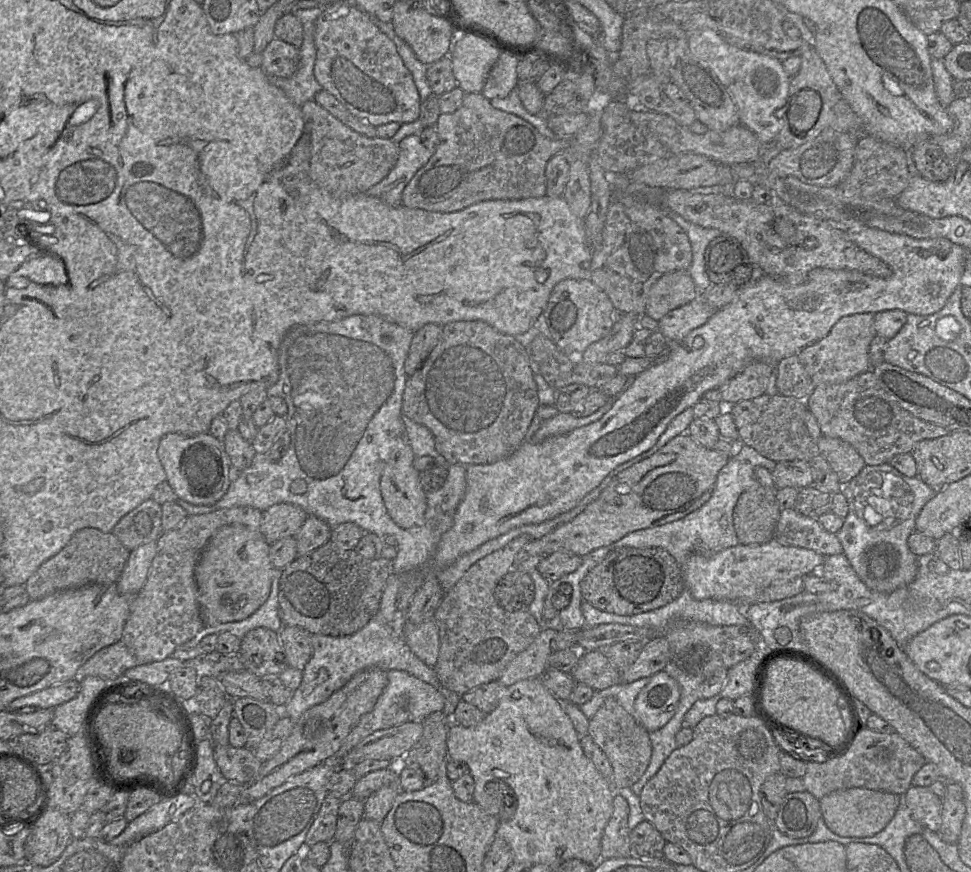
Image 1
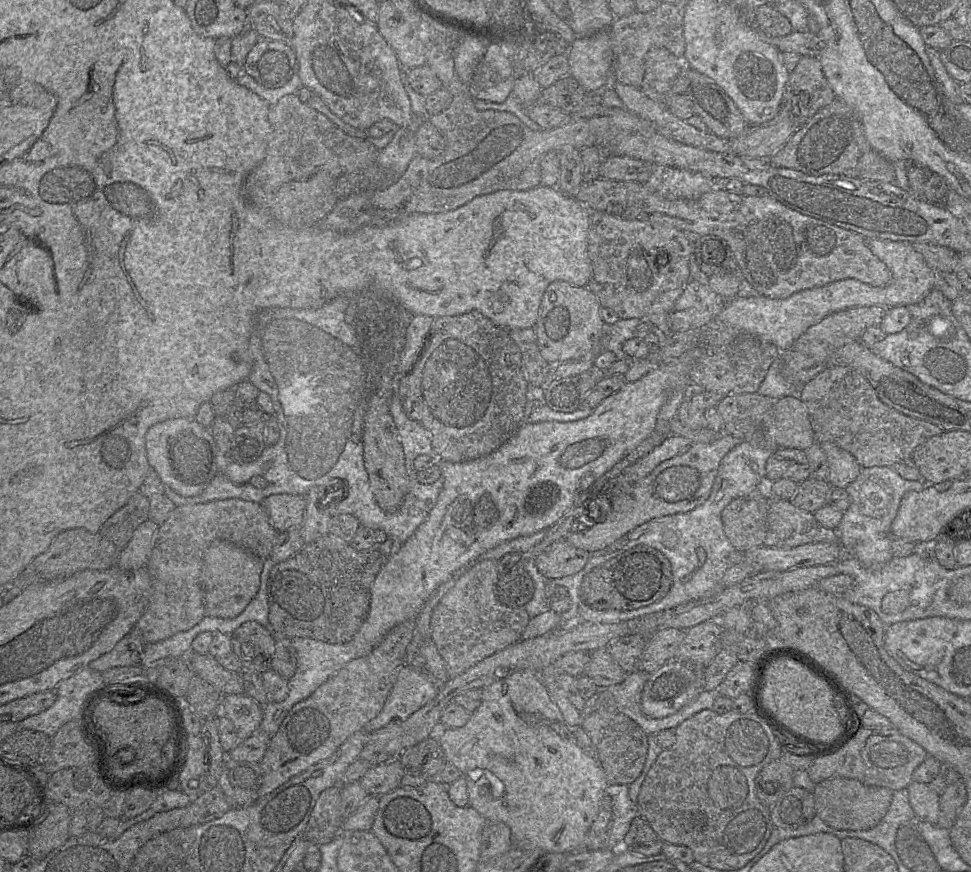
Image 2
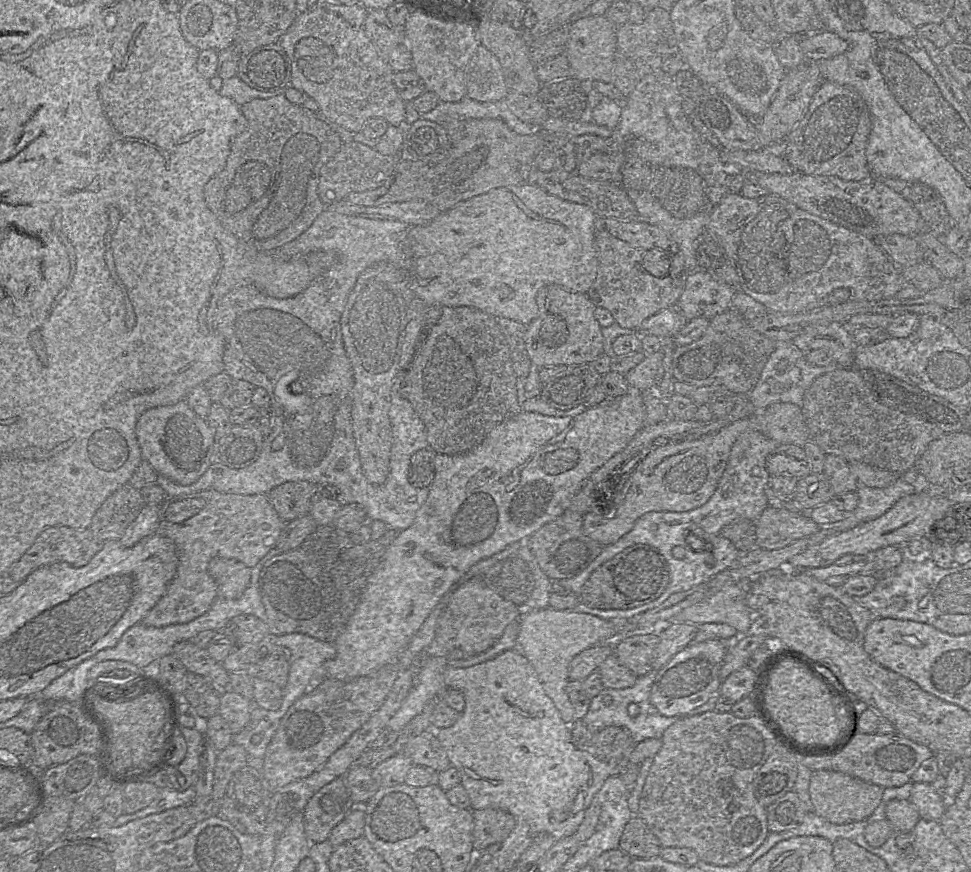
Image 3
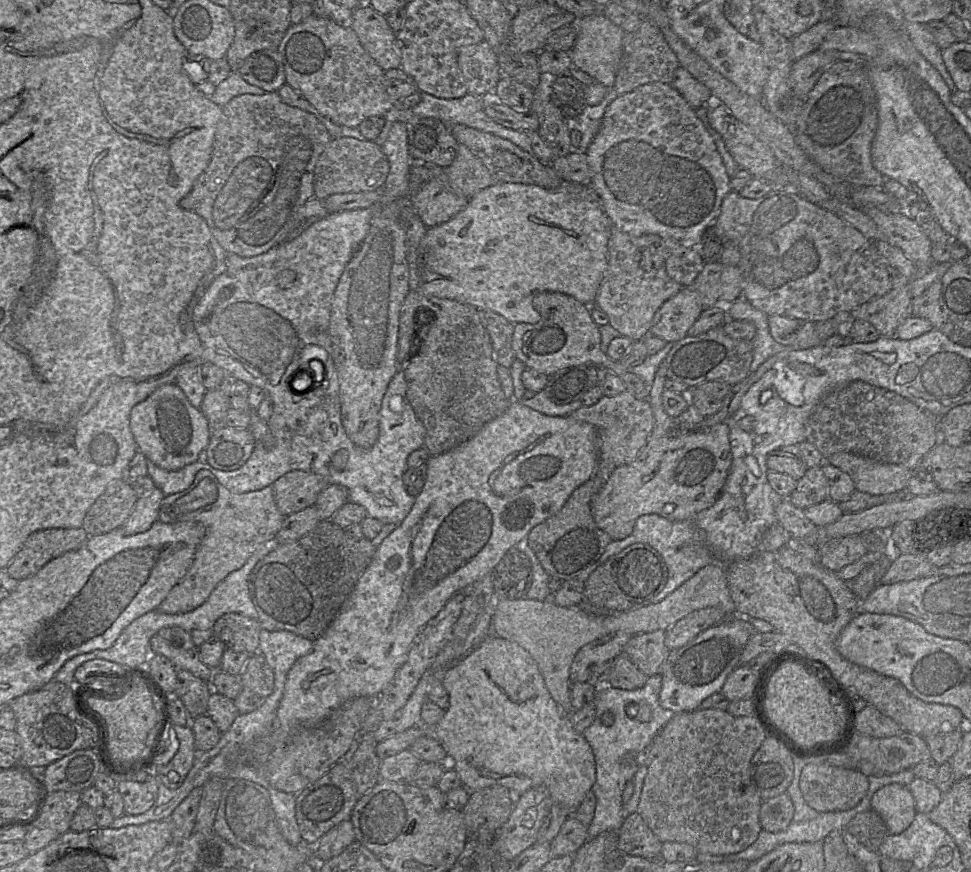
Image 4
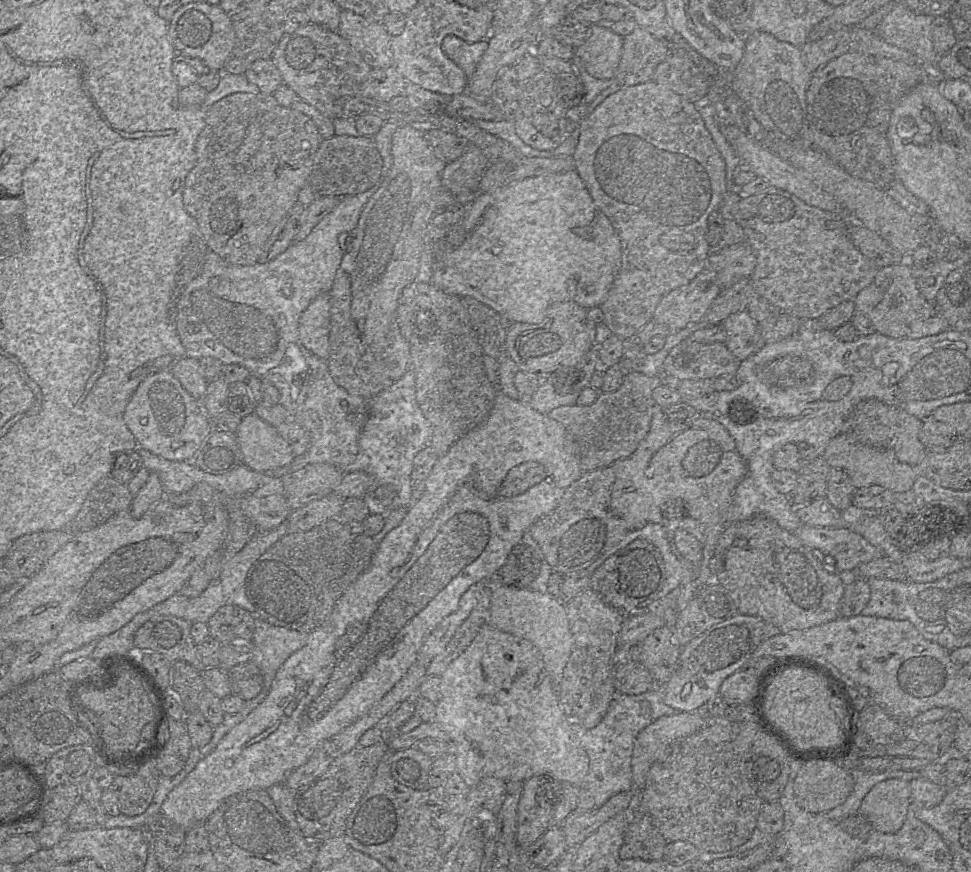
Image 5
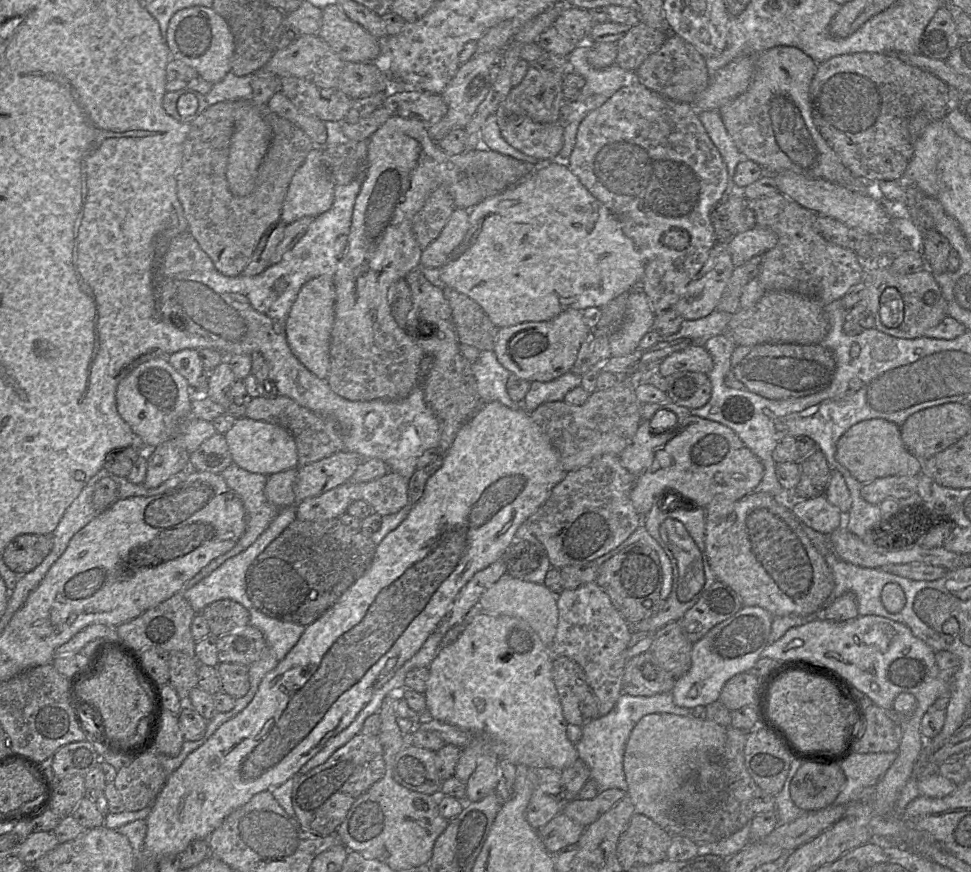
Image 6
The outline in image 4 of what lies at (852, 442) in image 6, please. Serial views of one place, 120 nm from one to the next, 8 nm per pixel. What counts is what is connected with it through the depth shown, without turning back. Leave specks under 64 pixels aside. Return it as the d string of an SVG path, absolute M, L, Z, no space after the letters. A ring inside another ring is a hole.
M849 452L834 453L825 461L847 473L852 478L857 491L873 496L905 490L914 474L914 470L904 466L878 462Z

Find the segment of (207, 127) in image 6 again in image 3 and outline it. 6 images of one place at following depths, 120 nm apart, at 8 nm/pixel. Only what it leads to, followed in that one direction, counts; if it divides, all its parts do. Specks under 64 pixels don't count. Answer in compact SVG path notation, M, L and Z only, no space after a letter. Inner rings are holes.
M284 94L267 99L253 99L240 106L241 112L247 120L246 129L235 137L232 142L230 154L224 168L204 187L204 198L208 208L217 217L222 226L233 233L245 243L255 247L259 251L269 252L291 242L305 232L314 220L326 209L318 195L318 182L321 168L340 150L343 145L341 138L314 112L300 105L291 103Z

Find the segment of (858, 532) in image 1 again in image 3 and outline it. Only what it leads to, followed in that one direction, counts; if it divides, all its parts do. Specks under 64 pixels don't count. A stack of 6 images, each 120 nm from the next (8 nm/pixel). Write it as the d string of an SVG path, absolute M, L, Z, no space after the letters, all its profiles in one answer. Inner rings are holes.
M902 479L885 488L871 488L859 485L856 494L858 505L846 515L853 516L859 524L879 518L885 514L900 498L916 493L914 487Z

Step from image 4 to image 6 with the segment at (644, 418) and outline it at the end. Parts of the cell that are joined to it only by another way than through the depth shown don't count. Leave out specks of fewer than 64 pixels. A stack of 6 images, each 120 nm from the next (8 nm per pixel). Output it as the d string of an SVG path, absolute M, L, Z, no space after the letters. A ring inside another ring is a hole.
M621 376L616 386L591 393L582 405L571 405L563 400L547 402L529 414L548 436L559 455L562 468L570 472L604 454L620 455L632 442L641 423L641 406L630 378Z

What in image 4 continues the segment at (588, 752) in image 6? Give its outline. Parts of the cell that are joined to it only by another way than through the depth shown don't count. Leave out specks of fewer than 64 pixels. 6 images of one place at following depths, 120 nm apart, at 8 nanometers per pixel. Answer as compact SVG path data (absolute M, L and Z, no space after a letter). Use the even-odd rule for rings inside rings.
M660 674L648 677L646 684L635 690L624 690L611 687L608 684L600 686L595 699L595 719L581 734L592 748L596 779L592 791L596 797L596 807L593 820L588 827L588 839L593 839L604 832L618 832L626 817L622 793L628 781L632 780L639 766L643 765L643 754L650 746L655 736L676 714L663 708L659 703L659 694L662 688Z

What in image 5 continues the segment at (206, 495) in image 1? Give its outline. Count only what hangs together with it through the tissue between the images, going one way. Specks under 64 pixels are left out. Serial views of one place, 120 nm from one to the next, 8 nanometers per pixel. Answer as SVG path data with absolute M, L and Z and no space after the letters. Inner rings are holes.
M163 371L146 377L129 400L124 421L138 447L172 461L192 461L202 441L213 429L200 402L195 400L173 376Z

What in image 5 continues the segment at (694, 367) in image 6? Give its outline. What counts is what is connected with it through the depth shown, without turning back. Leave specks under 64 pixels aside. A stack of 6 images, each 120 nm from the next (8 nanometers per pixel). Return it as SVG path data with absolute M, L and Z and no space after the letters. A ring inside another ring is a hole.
M686 338L666 356L663 373L681 380L713 380L736 375L739 361L724 343L702 344Z

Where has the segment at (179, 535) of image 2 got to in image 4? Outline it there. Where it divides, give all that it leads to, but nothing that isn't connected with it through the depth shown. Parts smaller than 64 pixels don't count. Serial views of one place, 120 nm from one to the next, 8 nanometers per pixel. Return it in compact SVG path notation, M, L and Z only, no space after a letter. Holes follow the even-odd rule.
M211 470L198 471L187 489L164 496L160 505L159 521L200 522L205 526L206 534L186 575L156 610L166 614L181 614L203 604L214 588L228 574L241 568L259 545L276 537L284 518L277 507L272 485L257 491L233 493L217 481Z

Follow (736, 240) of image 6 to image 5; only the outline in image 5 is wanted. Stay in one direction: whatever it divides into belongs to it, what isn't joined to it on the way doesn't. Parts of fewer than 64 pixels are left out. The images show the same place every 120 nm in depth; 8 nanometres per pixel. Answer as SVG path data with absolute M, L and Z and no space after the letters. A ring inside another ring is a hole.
M743 241L725 246L709 255L706 268L711 269L721 289L726 289L743 278L750 278L756 267L756 256L751 246Z

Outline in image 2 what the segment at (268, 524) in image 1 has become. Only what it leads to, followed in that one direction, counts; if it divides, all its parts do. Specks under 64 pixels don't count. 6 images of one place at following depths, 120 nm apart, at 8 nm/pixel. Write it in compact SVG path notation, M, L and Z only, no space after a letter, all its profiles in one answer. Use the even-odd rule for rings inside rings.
M274 494L261 502L272 526L279 532L300 527L305 520L306 497L297 494Z

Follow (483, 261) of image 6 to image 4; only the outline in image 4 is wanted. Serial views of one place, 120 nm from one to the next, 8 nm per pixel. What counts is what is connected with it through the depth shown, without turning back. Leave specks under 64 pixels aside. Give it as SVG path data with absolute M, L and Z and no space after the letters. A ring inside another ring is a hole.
M494 182L473 195L466 207L450 220L427 229L417 249L418 267L421 275L421 284L418 290L423 295L453 299L464 304L473 305L478 310L491 310L502 315L513 324L536 324L540 321L541 315L534 309L533 299L540 292L561 292L574 297L586 305L594 305L598 288L607 267L608 241L611 227L612 224L599 203L581 199L559 188L549 190L535 184Z

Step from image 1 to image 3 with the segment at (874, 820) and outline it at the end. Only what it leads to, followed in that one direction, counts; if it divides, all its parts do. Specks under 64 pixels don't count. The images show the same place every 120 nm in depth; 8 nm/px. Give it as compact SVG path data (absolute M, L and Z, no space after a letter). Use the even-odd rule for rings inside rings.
M834 770L812 772L809 784L813 811L834 824L848 824L865 820L882 802L884 788Z

